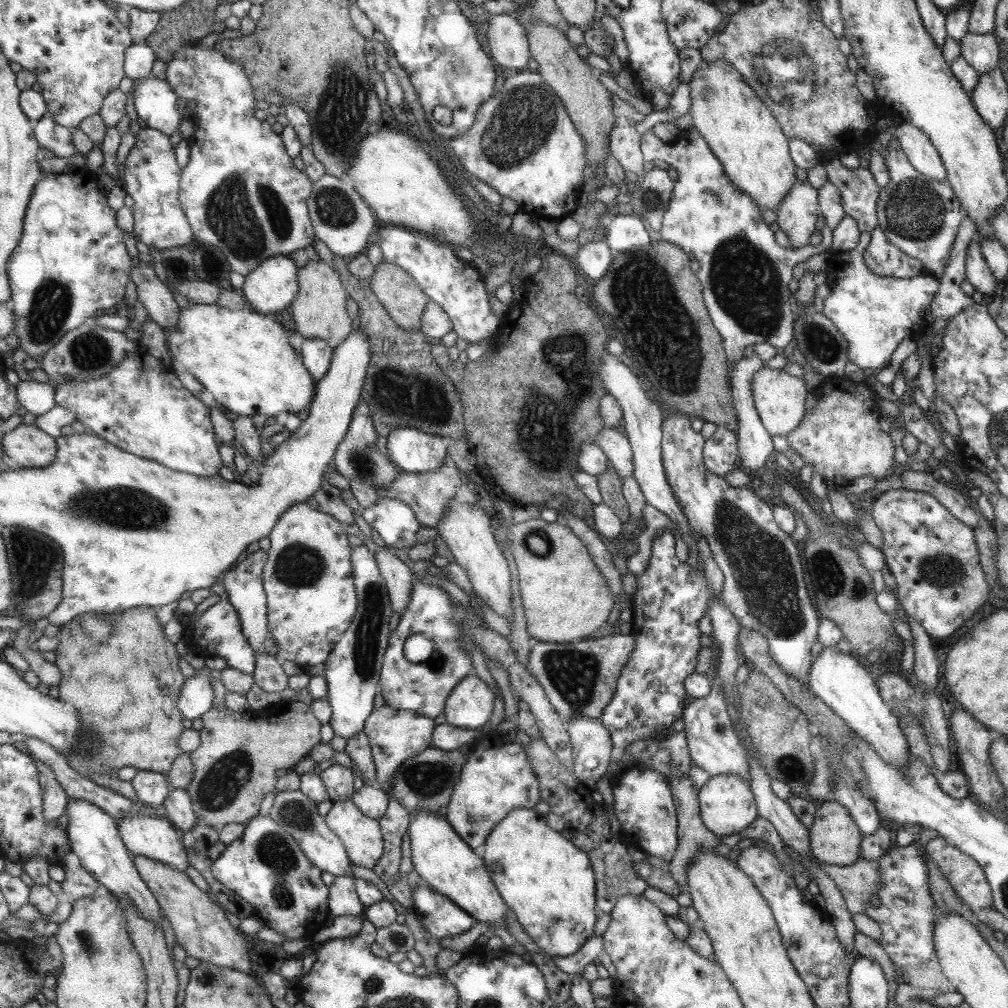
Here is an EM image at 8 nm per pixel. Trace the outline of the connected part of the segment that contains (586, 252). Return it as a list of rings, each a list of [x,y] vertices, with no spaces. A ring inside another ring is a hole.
[[[588,242],[578,250],[573,262],[579,270],[584,270],[586,276],[598,280],[606,274],[608,266],[612,264],[614,254],[610,251],[609,245],[602,242]]]

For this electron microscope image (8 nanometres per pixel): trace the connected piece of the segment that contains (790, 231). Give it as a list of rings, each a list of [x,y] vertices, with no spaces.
[[[808,182],[792,185],[792,192],[776,211],[780,231],[789,237],[792,250],[809,244],[819,213],[819,190]]]

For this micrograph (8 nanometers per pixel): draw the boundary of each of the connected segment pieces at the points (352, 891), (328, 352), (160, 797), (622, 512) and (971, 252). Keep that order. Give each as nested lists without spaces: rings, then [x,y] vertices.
[[[336,876],[329,890],[329,902],[333,917],[358,916],[366,906],[360,902],[353,876]]]
[[[318,338],[301,339],[298,349],[302,352],[304,366],[311,372],[312,379],[320,381],[330,368],[334,349],[328,342]]]
[[[140,770],[130,781],[139,800],[150,806],[161,806],[171,789],[166,774],[156,771]]]
[[[608,462],[608,470],[598,476],[598,488],[602,495],[602,502],[610,506],[619,519],[624,523],[630,520],[630,510],[627,500],[622,494],[623,480],[616,468]]]
[[[978,235],[971,241],[966,254],[965,280],[968,280],[976,291],[983,292],[986,296],[990,296],[999,284],[982,254]]]

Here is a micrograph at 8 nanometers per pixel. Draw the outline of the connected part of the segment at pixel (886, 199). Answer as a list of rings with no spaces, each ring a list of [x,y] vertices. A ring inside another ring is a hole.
[[[889,149],[885,154],[885,162],[890,181],[885,187],[881,187],[879,192],[878,226],[891,244],[912,258],[918,258],[927,274],[940,279],[948,264],[950,251],[966,211],[950,184],[920,175],[920,172],[911,166],[904,151]]]

